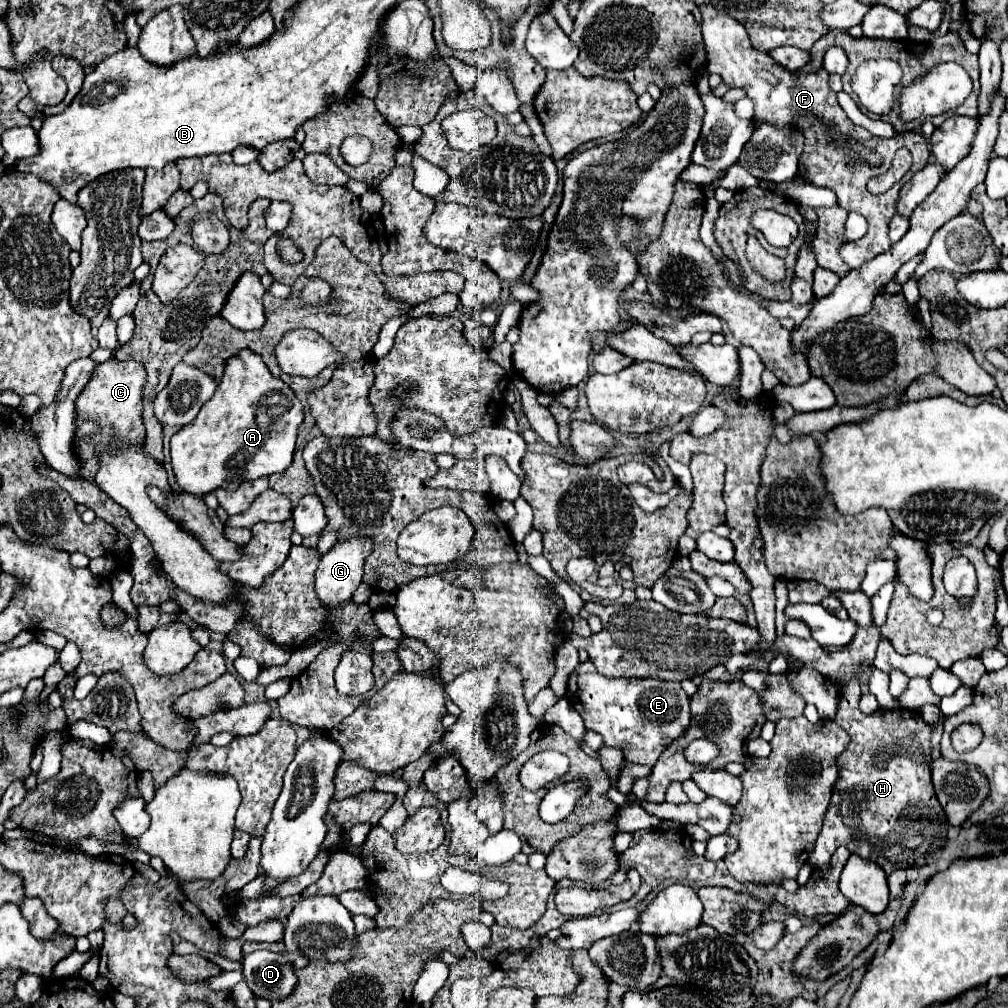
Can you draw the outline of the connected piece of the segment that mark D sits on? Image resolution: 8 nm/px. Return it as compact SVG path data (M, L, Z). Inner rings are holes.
M256 950L242 962L244 978L256 996L274 1000L288 996L296 984L294 968L286 954L274 954L270 950Z

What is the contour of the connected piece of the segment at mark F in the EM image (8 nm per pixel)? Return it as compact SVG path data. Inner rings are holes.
M708 6L700 8L702 12L702 36L704 44L708 48L708 72L718 74L722 82L730 88L744 88L748 98L754 102L754 120L758 124L766 122L778 128L790 126L798 132L804 134L804 152L800 158L800 164L806 168L806 180L814 186L824 186L836 192L838 196L838 206L842 206L846 212L858 212L868 220L868 232L864 238L852 242L852 244L842 244L840 246L840 256L842 260L852 268L860 268L864 262L872 260L874 256L886 252L892 242L888 238L888 224L894 218L894 206L896 206L896 196L906 180L910 180L918 170L922 170L928 164L928 140L922 134L916 132L902 132L894 134L892 138L880 138L864 130L862 126L852 124L852 120L846 116L846 112L840 108L836 100L836 92L828 86L828 72L824 68L816 70L814 74L808 74L804 78L794 78L786 68L780 68L778 64L772 62L772 58L766 52L760 52L752 46L748 32L742 28L742 24L724 14L716 12ZM848 144L864 144L870 150L878 152L884 160L878 168L888 168L890 166L890 152L896 152L900 148L908 148L914 156L914 164L900 180L890 188L888 192L874 196L868 192L866 182L874 176L874 166L864 164L862 160L848 160L850 152Z

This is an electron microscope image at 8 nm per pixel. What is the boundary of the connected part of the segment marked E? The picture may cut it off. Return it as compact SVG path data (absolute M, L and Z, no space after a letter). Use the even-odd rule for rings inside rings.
M592 660L580 662L570 678L566 700L584 718L586 730L604 738L604 746L618 748L624 760L654 766L658 756L680 738L690 724L690 696L680 682L664 682L652 678L608 678L600 674Z

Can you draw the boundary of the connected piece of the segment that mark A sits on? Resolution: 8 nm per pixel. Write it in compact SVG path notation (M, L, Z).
M238 352L226 362L214 396L196 420L180 428L170 440L178 486L194 496L204 496L216 488L234 490L242 480L282 474L292 464L302 420L304 410L292 388L274 378L256 352Z

